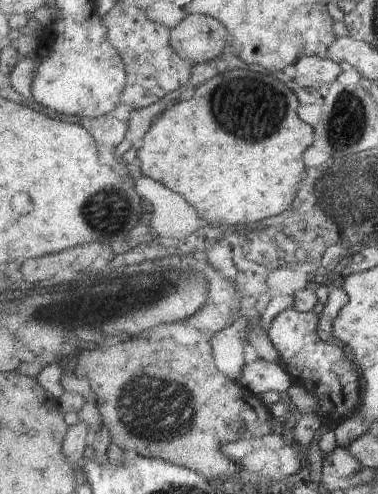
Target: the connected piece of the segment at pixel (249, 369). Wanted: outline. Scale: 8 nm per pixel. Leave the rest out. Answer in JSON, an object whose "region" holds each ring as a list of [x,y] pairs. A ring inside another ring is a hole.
{"region":[[[262,358],[245,363],[239,382],[259,397],[270,391],[285,396],[293,386],[292,377],[284,371],[280,363],[272,363]]]}

